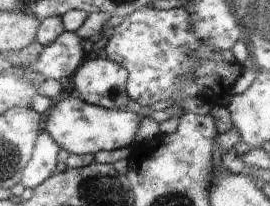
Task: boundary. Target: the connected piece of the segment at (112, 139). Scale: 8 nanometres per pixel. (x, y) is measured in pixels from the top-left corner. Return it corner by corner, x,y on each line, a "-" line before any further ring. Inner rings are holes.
63,90
62,96
55,100
51,107
51,113
45,121
44,132
49,133
60,150
69,154
97,154
99,151
115,151
129,145
134,145
136,133
141,126
142,116
130,110
113,110
95,106
82,101
75,92

